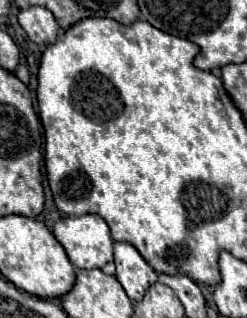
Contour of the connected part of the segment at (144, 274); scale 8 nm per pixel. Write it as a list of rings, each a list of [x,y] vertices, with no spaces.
[[[115,243],[115,267],[117,281],[133,301],[141,301],[145,291],[157,281],[155,269],[129,243]]]

